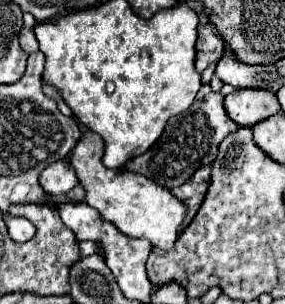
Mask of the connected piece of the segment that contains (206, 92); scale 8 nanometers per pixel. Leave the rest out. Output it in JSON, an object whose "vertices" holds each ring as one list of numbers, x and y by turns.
{"vertices":[[203,84,201,90,197,92,195,102,189,106,189,110,179,116,173,116,167,122,159,140,145,154,131,158,125,164,125,170,137,172,165,188,181,186,183,182,187,182,187,178,191,178,191,174,197,168,211,164,215,160,219,142,237,128,239,126,235,126,235,122,231,122,231,118,223,110,223,94,213,92,209,84]]}

